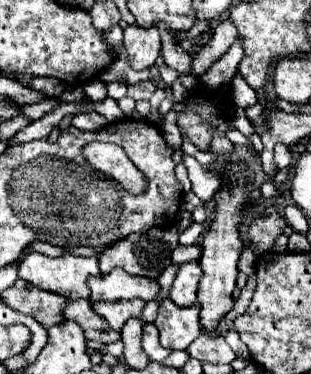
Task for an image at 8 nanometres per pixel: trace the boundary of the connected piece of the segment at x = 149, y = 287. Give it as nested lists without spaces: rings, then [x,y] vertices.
[[[113,269],[107,275],[89,277],[91,301],[115,301],[115,299],[145,299],[151,301],[159,293],[159,283],[149,277],[129,275],[125,269]]]

